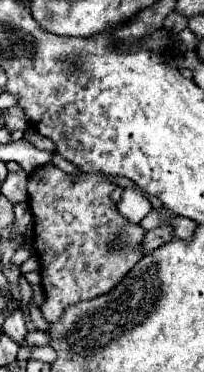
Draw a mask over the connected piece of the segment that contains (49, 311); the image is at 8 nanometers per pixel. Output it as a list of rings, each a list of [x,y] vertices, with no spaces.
[[[47,163],[27,179],[27,193],[29,193],[29,205],[35,215],[35,249],[41,261],[41,285],[45,289],[45,303],[41,305],[41,313],[45,321],[57,323],[63,313],[81,301],[101,297],[115,289],[115,285],[121,283],[121,279],[135,267],[135,261],[139,261],[143,253],[143,239],[145,231],[139,223],[131,223],[121,215],[117,209],[117,203],[111,201],[111,193],[115,189],[115,183],[107,181],[103,175],[97,173],[79,173],[69,175],[63,173],[53,163]]]

